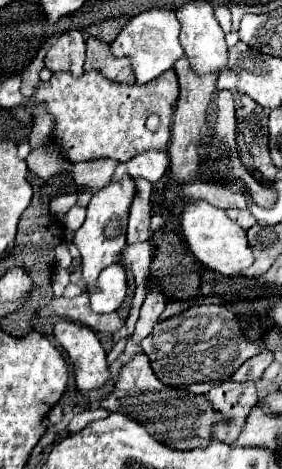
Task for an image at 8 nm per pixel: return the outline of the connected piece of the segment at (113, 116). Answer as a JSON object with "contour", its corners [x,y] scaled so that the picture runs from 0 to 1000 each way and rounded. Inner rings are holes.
{"contour":[[[202,151],[174,173],[138,173],[124,198],[110,203],[117,220],[89,220],[89,237],[117,249],[131,245],[131,228],[152,224],[188,258],[181,309],[216,318],[216,326],[259,343],[330,343],[330,339],[415,339],[450,343],[521,318],[592,318],[599,284],[606,284],[606,249],[613,220],[635,205],[635,179],[621,151],[585,151],[564,168],[535,177],[472,177],[443,186],[443,177],[394,177],[365,168],[351,151],[301,151],[266,164],[245,151]],[[557,241],[571,249],[571,267],[557,284],[535,284],[514,271],[514,254]]]}

